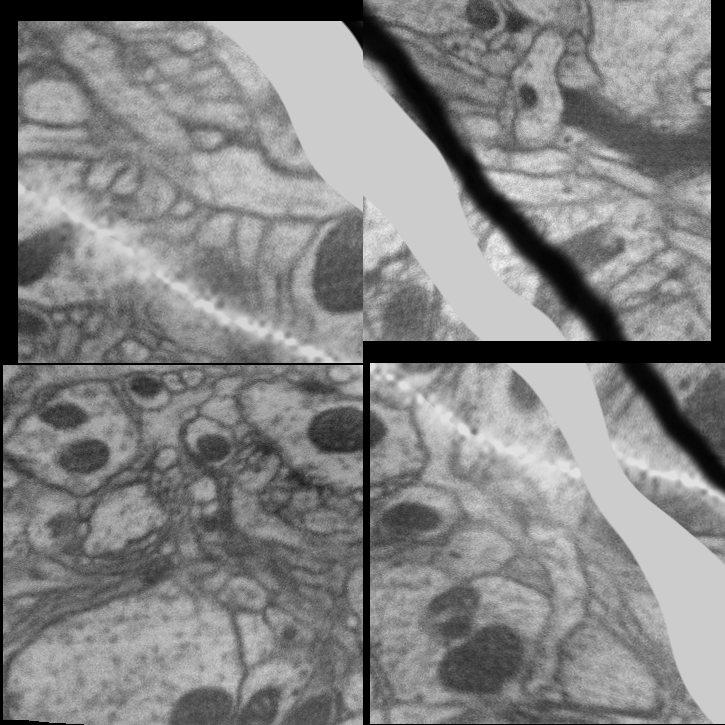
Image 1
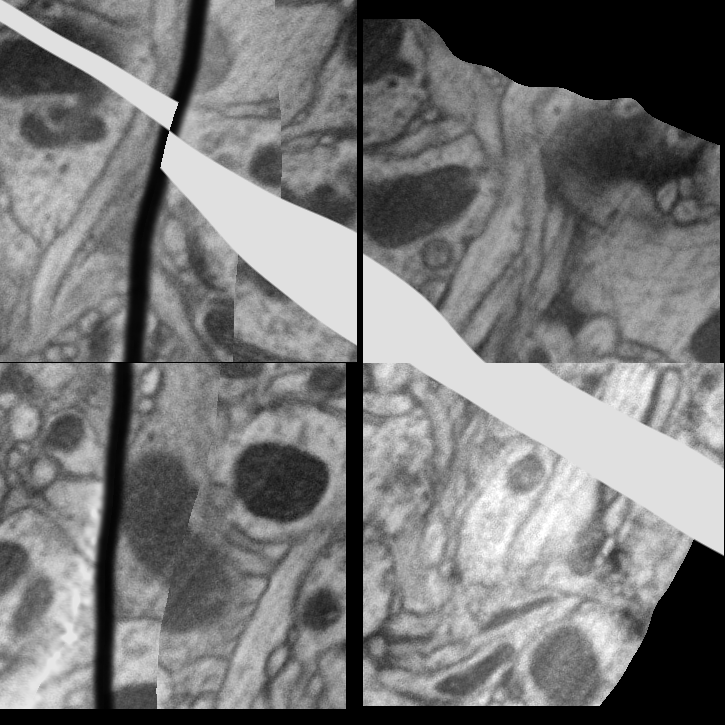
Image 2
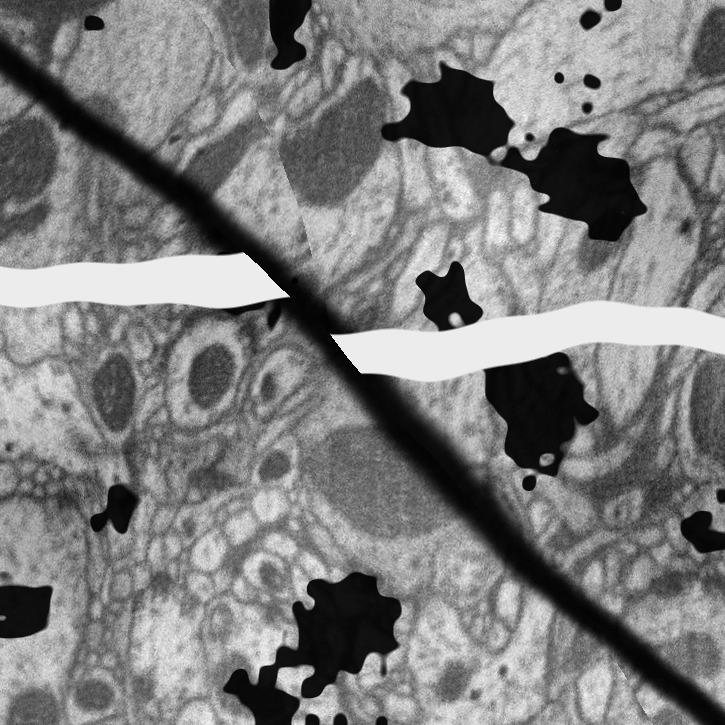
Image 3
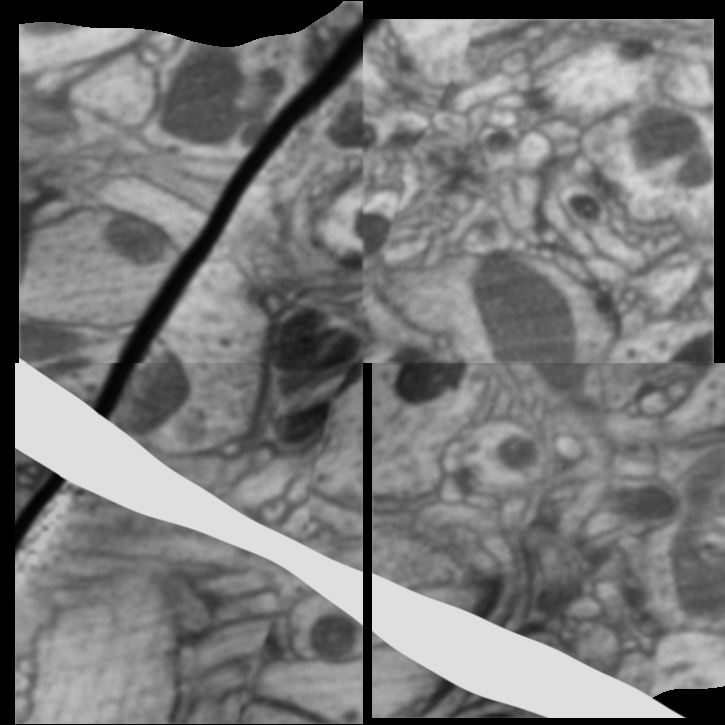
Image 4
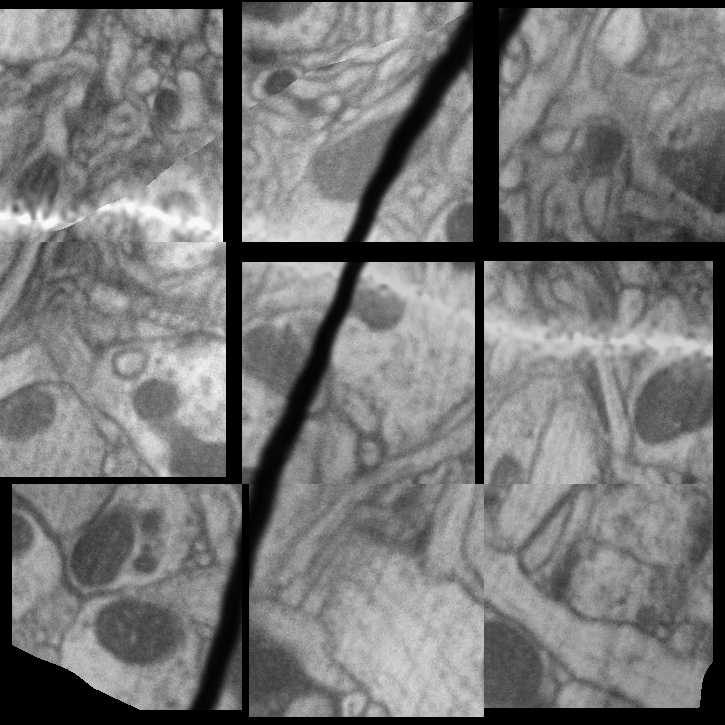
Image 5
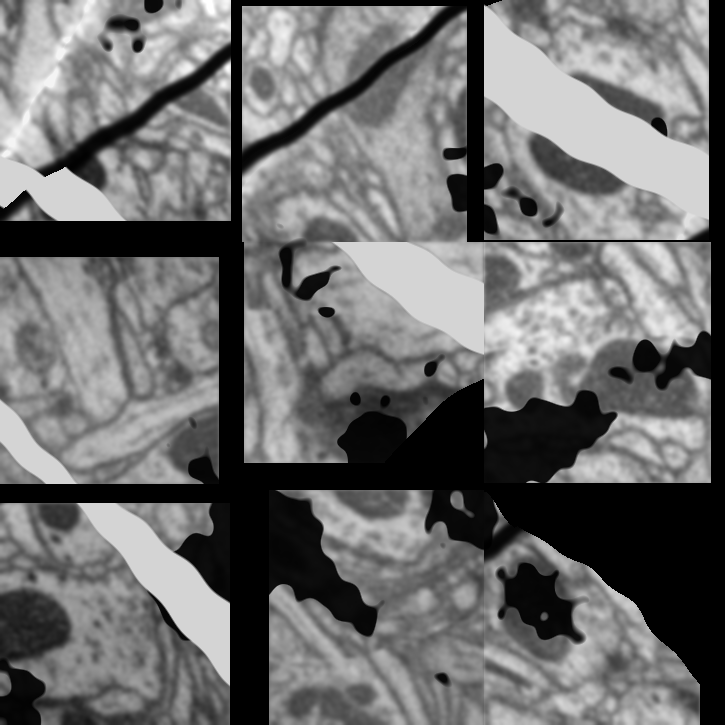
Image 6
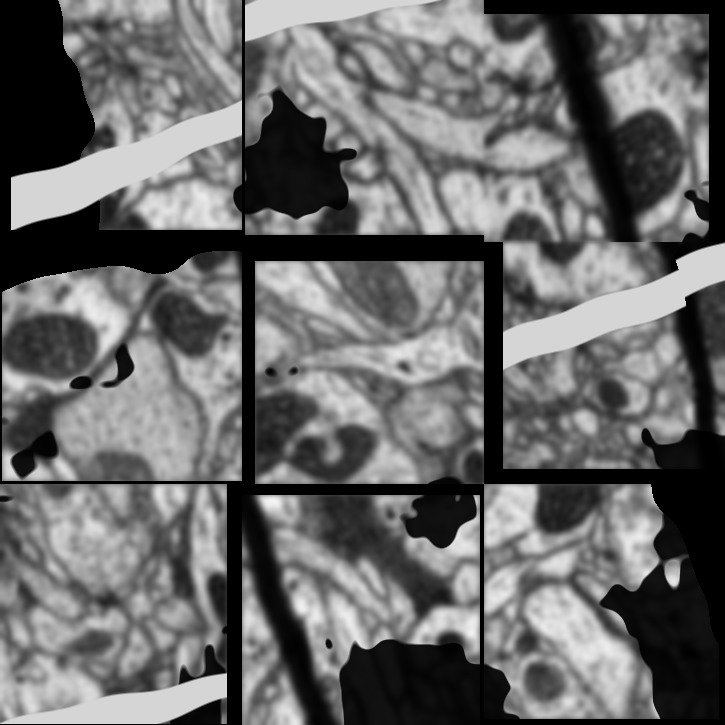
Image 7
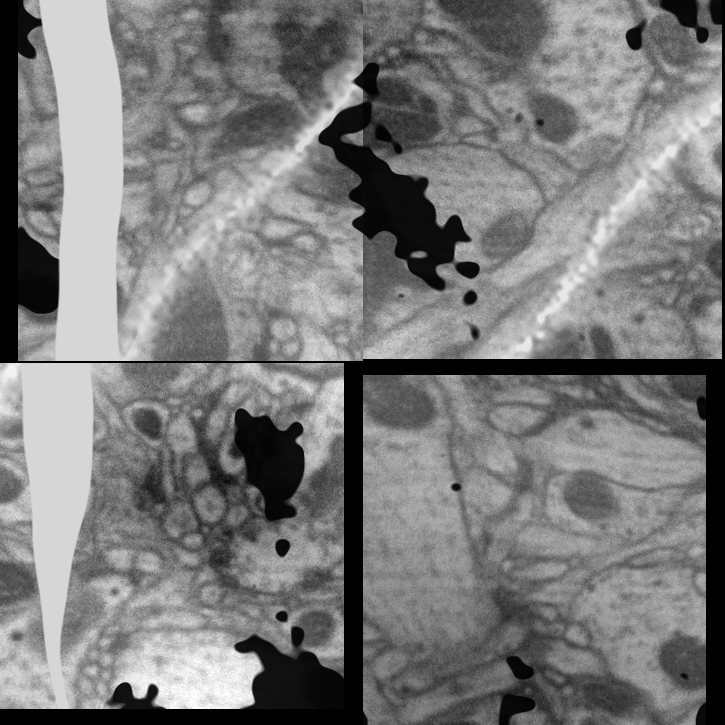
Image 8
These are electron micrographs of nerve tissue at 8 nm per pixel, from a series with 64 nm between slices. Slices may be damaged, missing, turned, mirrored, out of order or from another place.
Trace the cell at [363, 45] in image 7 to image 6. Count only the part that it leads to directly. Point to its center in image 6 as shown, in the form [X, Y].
[59, 131]

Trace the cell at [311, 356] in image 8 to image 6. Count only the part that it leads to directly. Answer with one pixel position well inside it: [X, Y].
[509, 226]

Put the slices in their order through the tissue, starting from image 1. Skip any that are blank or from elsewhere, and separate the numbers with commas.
1, 7, 2, 6, 5, 4, 3, 8

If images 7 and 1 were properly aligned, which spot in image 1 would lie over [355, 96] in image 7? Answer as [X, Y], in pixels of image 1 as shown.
[177, 154]

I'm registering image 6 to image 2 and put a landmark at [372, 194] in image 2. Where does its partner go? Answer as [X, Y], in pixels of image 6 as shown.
[602, 396]

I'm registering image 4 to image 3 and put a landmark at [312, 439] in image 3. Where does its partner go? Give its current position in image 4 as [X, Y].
[478, 267]

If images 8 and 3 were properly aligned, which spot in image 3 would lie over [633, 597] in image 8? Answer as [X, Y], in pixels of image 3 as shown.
[450, 400]

